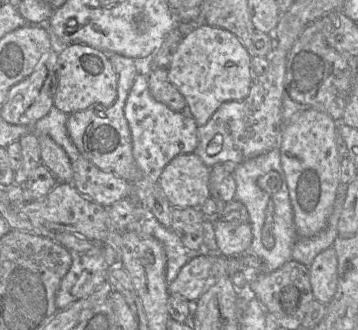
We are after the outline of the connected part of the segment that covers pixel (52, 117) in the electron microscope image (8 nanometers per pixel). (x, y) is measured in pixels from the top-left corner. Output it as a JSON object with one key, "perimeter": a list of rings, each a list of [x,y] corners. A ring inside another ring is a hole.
{"perimeter":[[[53,106],[46,116],[32,126],[32,134],[37,137],[42,135],[51,137],[51,139],[63,148],[72,162],[79,158],[80,153],[67,132],[66,122],[68,116],[68,114]]]}

